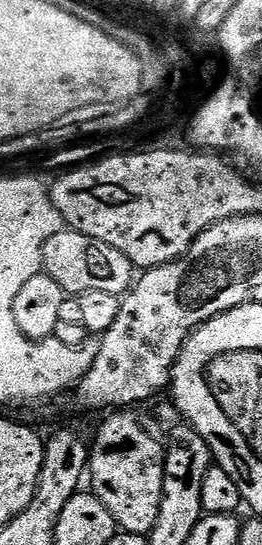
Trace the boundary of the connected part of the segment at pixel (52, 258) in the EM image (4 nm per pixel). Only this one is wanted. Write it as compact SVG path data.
M61 230L47 240L44 244L42 268L68 294L90 290L124 294L134 283L134 265L130 258L126 258L126 254L122 254L122 250L75 230Z

